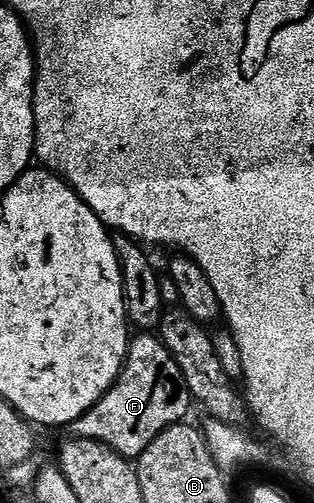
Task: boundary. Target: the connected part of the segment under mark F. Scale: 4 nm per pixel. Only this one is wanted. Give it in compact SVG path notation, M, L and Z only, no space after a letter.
M139 334L130 341L127 347L127 358L120 370L115 384L91 409L73 425L74 435L84 440L96 440L112 448L125 459L135 462L148 446L169 426L184 423L188 419L187 411L193 407L189 386L182 376L181 368L171 356L160 337L155 334Z

